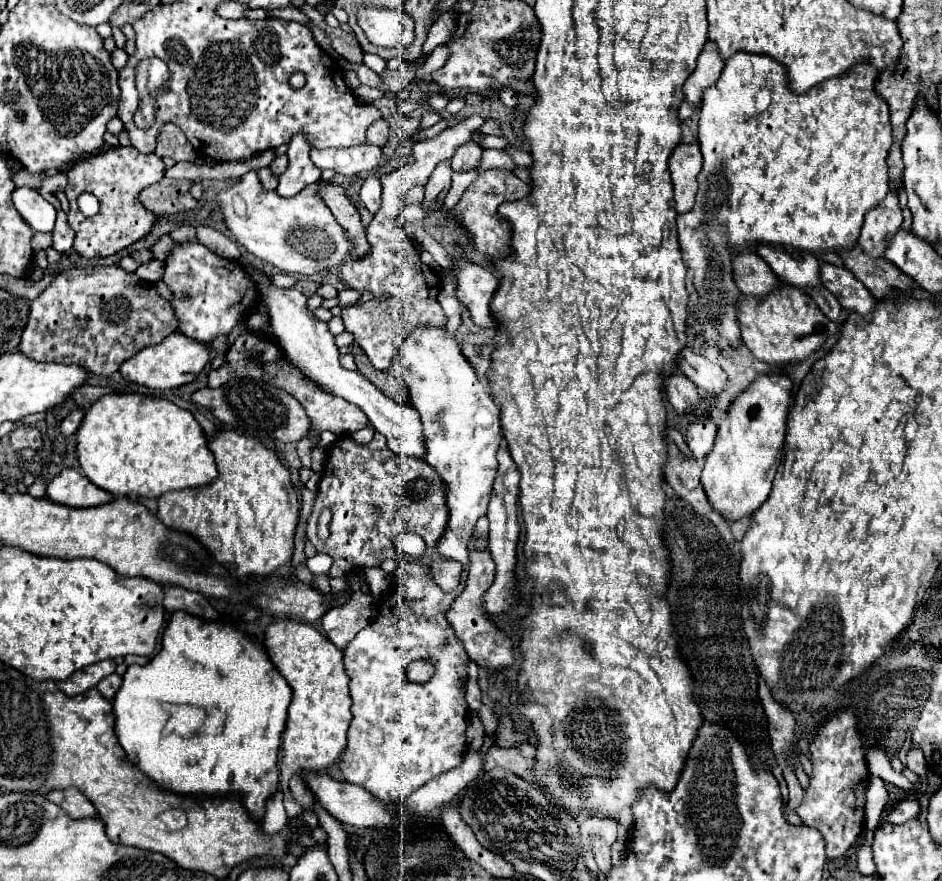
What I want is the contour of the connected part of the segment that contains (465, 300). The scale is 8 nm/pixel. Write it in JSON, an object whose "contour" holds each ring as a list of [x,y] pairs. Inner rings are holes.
{"contour":[[[454,258],[454,262],[458,276],[456,296],[460,304],[464,304],[470,310],[474,324],[496,330],[496,322],[490,314],[490,300],[498,290],[498,278],[490,270],[472,264],[464,258]]]}

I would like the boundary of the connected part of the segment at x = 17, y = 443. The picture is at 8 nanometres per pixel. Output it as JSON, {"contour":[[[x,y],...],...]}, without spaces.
{"contour":[[[20,424],[12,432],[12,448],[42,448],[42,434],[34,426],[24,426]]]}

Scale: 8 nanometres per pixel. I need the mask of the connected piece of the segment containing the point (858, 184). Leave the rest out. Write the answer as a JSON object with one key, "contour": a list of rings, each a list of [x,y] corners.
{"contour":[[[734,54],[726,62],[720,80],[704,90],[698,122],[698,142],[704,156],[704,166],[698,174],[700,188],[694,208],[678,214],[676,224],[692,284],[700,294],[698,304],[704,304],[698,322],[704,336],[716,348],[742,342],[736,322],[740,290],[732,278],[730,252],[726,248],[726,244],[734,246],[730,240],[740,240],[742,250],[760,242],[794,246],[806,252],[846,250],[856,244],[864,214],[888,194],[886,156],[892,134],[888,106],[874,92],[874,78],[878,78],[874,64],[858,62],[842,78],[830,78],[806,94],[794,94],[786,86],[786,66],[778,66],[774,58],[766,58],[764,54]]]}

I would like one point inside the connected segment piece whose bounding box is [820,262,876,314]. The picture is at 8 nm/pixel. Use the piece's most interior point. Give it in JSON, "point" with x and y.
{"point":[853,296]}

